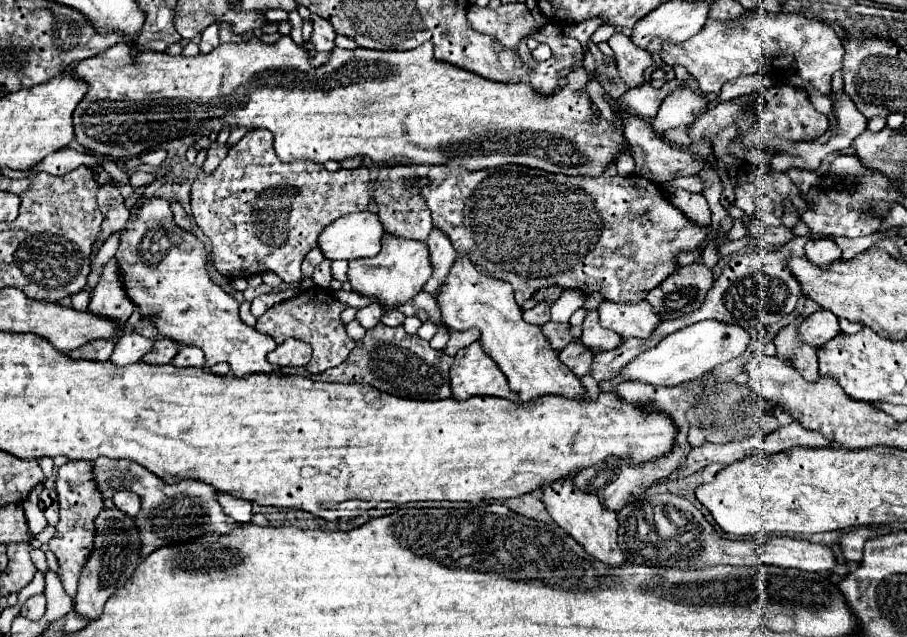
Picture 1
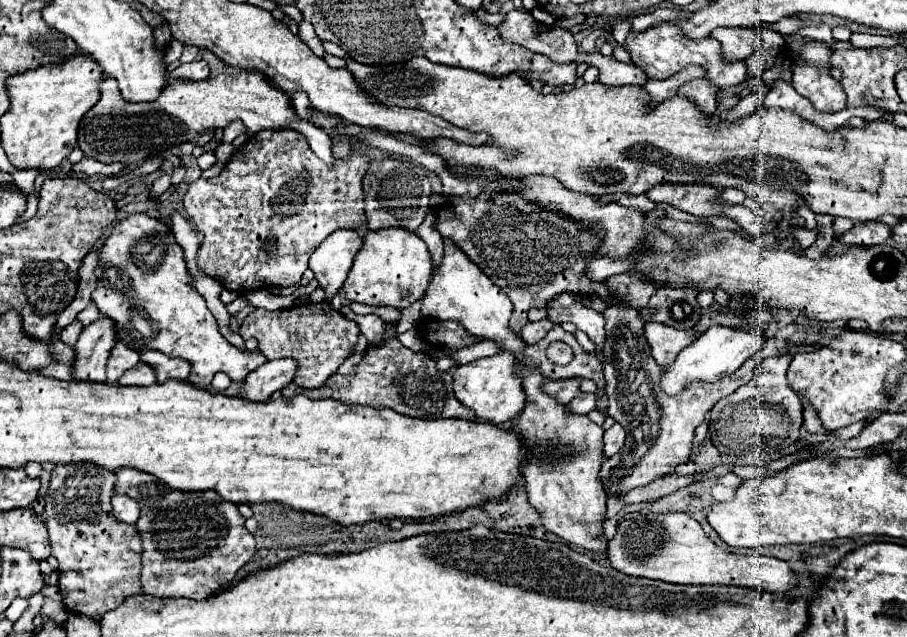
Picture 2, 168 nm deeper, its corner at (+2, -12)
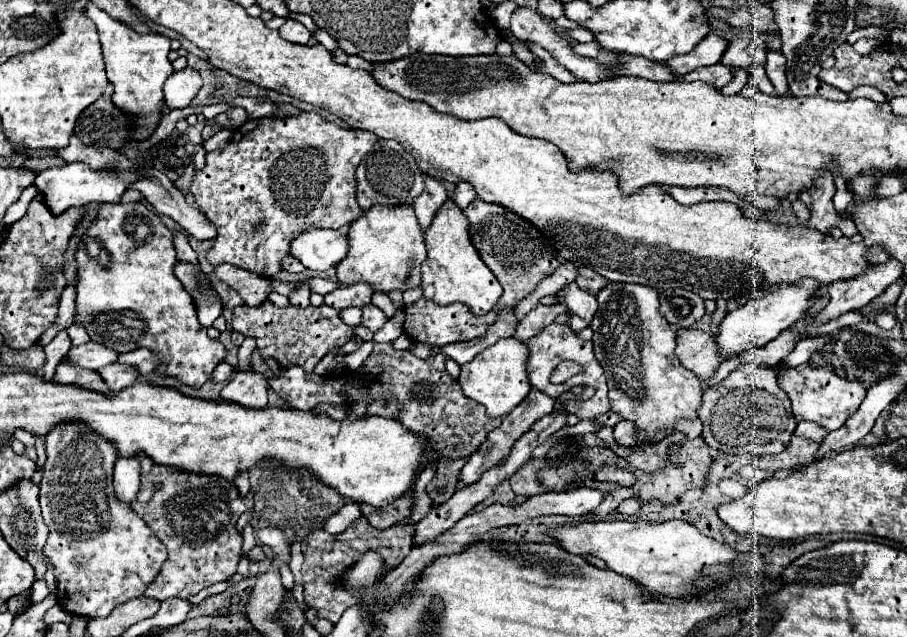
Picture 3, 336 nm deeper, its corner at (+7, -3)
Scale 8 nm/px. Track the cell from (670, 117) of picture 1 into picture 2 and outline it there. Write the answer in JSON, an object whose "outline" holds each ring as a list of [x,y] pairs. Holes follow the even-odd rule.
{"outline":[[[694,79],[694,81],[684,83],[678,89],[678,95],[684,95],[684,97],[696,101],[696,105],[700,109],[704,109],[704,113],[708,113],[708,115],[712,115],[716,111],[718,93],[720,93],[720,89],[716,85],[712,85],[712,81],[708,81],[708,79]]]}

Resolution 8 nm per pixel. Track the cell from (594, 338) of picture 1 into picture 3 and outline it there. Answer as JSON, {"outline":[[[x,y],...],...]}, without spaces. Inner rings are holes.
{"outline":[[[575,282],[567,284],[557,292],[557,302],[565,304],[569,314],[575,314],[583,318],[587,324],[593,320],[595,310],[597,310],[597,300],[589,292],[583,292]]]}

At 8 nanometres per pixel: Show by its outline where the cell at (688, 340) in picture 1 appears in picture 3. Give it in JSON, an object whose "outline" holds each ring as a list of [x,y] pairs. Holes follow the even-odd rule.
{"outline":[[[801,280],[799,284],[783,286],[765,298],[751,300],[745,306],[741,306],[733,312],[727,312],[727,316],[719,324],[719,332],[715,334],[717,352],[733,356],[733,354],[745,352],[749,348],[765,346],[769,340],[777,338],[785,328],[789,328],[799,318],[803,318],[807,314],[807,308],[811,306],[811,300],[819,294],[821,294],[821,290],[815,280]]]}

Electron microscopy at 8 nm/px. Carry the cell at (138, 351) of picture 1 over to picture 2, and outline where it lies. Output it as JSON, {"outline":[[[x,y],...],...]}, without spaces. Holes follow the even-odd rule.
{"outline":[[[116,343],[112,347],[108,363],[106,363],[108,383],[116,383],[116,377],[120,377],[124,371],[132,369],[138,361],[140,361],[140,353],[128,349],[124,343]]]}

